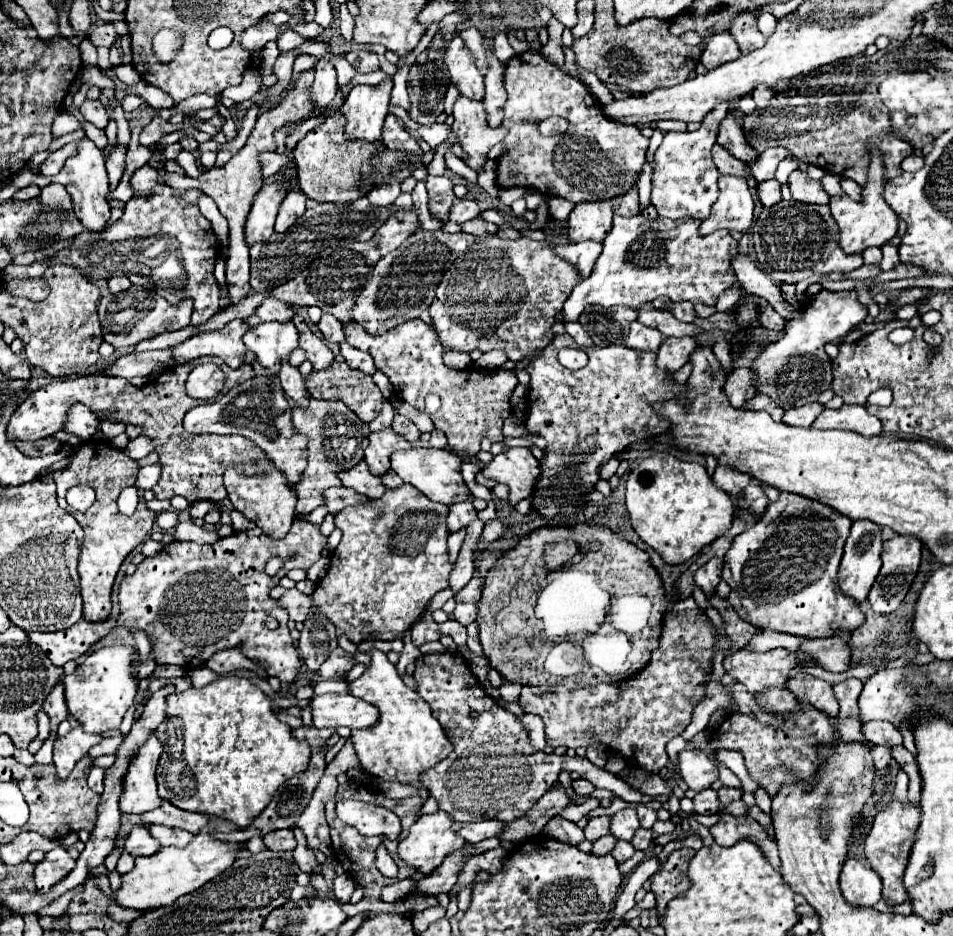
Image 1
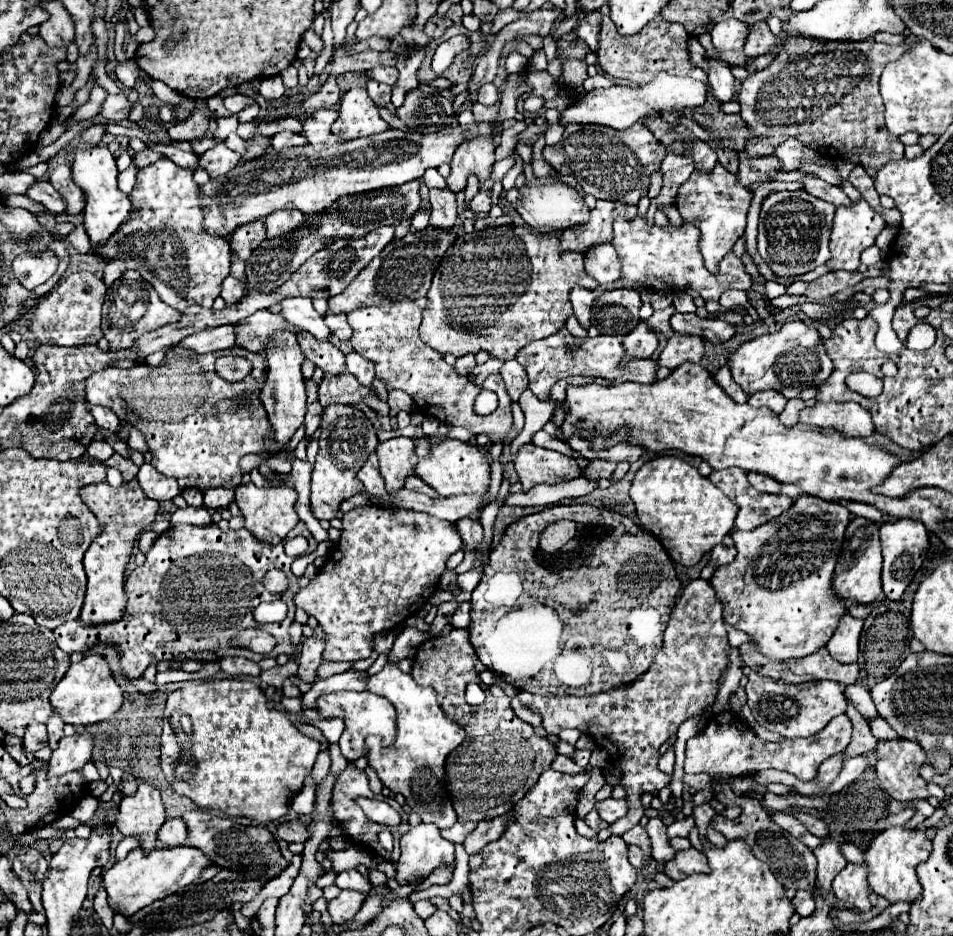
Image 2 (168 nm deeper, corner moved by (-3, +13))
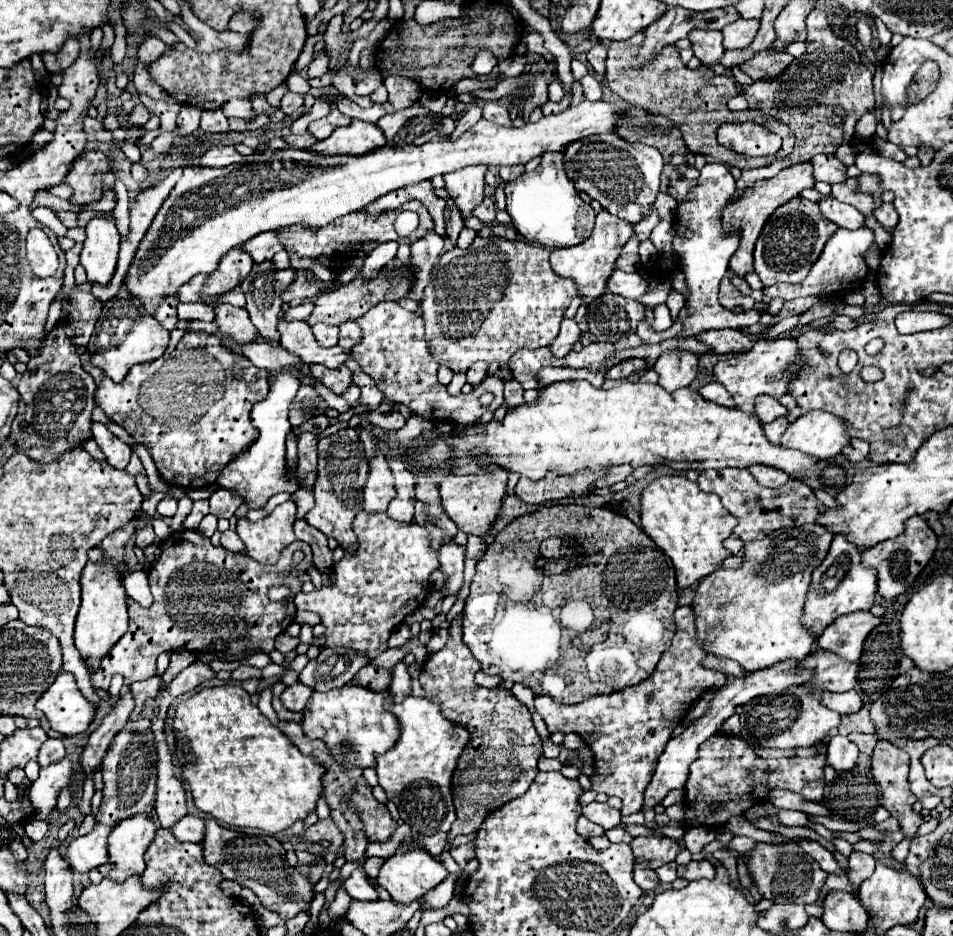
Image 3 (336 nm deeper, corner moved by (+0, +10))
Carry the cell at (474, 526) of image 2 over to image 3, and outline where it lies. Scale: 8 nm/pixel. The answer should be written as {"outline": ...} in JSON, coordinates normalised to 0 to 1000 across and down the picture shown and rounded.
{"outline":[[[478,579],[464,581],[462,585],[462,609],[468,613],[466,635],[476,635],[483,630],[487,622],[487,596],[489,596],[489,583],[483,583]]]}

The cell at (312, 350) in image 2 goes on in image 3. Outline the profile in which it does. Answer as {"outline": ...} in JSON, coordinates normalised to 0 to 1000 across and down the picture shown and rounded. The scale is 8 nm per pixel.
{"outline":[[[325,389],[325,400],[336,406],[342,415],[346,415],[350,421],[359,421],[361,415],[369,410],[369,397],[359,389],[357,393],[348,395],[338,389]]]}

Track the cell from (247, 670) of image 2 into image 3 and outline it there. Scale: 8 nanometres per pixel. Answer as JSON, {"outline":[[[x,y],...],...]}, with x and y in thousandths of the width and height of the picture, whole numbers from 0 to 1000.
{"outline":[[[258,709],[250,712],[250,714],[243,718],[243,726],[252,726],[252,729],[256,729],[256,726],[260,726],[260,724],[271,724],[271,722],[273,722],[273,716],[271,716],[271,714],[264,714],[264,712],[258,712]]]}

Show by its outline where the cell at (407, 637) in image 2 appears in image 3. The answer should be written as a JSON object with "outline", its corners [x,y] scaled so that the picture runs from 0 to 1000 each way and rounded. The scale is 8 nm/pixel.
{"outline":[[[418,707],[413,714],[411,714],[411,729],[409,729],[409,735],[411,735],[411,741],[422,748],[426,741],[430,741],[430,720],[428,720],[428,714],[424,707]]]}

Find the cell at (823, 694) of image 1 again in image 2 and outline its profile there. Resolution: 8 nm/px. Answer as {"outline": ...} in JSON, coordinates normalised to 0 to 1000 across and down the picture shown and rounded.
{"outline":[[[794,719],[786,721],[786,730],[782,732],[784,753],[792,766],[792,770],[826,790],[849,787],[859,783],[870,768],[885,764],[889,757],[889,747],[885,743],[882,732],[876,728],[851,728],[843,732],[826,732],[822,728],[811,728],[805,723],[796,723]]]}

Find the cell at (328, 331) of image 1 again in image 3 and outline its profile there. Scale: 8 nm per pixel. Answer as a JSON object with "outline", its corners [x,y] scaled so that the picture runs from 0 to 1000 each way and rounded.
{"outline":[[[359,344],[355,350],[357,350],[357,365],[355,365],[355,370],[363,372],[363,374],[367,374],[369,368],[380,361],[380,353],[376,353],[374,344]]]}

